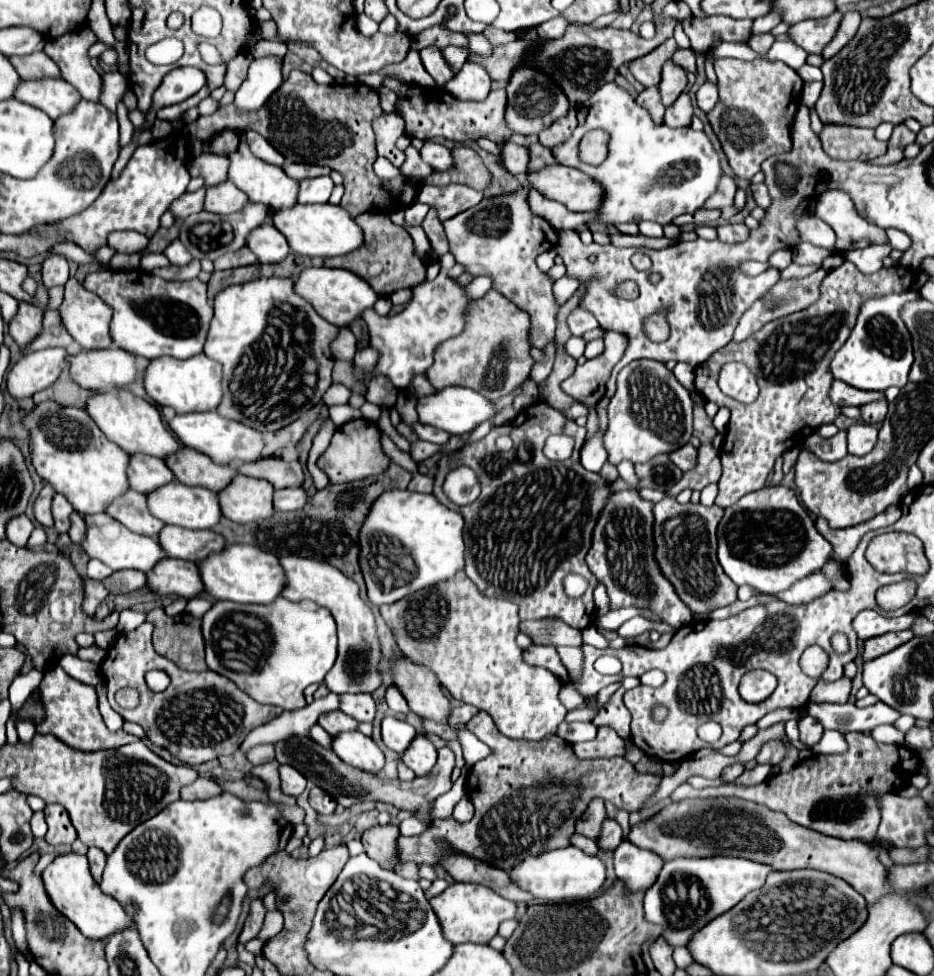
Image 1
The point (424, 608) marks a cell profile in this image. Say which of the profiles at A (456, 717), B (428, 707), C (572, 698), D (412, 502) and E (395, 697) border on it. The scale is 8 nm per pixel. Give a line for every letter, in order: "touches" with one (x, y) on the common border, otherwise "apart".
A: touches (472, 704)
B: touches (425, 666)
C: touches (560, 700)
D: touches (420, 589)
E: apart

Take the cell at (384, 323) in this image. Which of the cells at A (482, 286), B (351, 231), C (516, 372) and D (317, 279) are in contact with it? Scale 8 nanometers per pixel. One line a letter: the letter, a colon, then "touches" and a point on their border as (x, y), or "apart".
A: touches (465, 294)
B: apart
C: touches (450, 337)
D: touches (366, 309)

